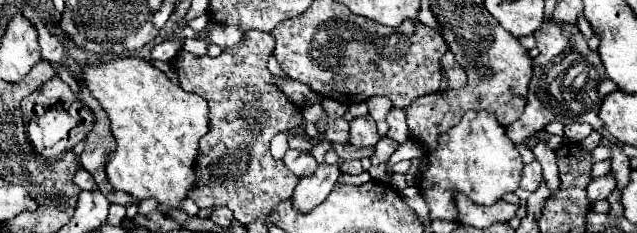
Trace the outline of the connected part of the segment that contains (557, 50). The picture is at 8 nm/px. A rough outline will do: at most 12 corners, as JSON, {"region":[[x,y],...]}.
{"region":[[575,24],[533,36],[527,104],[515,144],[553,120],[589,122],[617,90]]}

